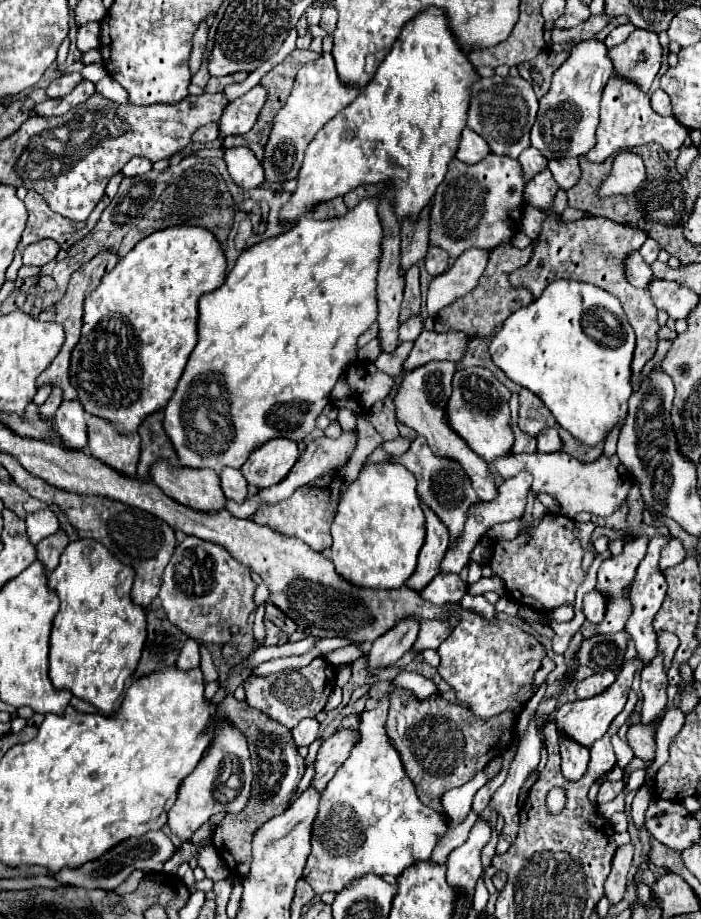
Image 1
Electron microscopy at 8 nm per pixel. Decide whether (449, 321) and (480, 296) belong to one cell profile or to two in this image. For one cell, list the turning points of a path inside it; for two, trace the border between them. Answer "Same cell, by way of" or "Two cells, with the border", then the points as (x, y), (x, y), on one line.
Same cell, by way of (469, 315)

